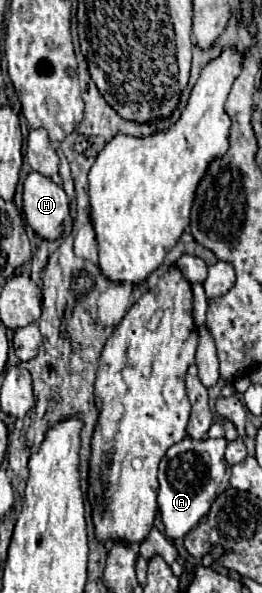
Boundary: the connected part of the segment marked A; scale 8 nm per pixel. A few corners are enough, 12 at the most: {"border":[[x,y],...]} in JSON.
{"border":[[186,437],[160,461],[158,507],[184,537],[228,489],[226,439]]}

